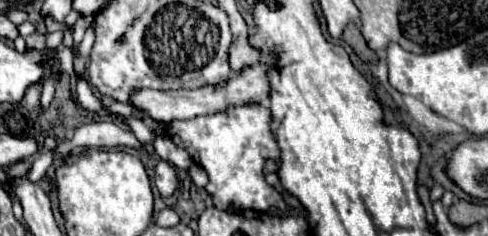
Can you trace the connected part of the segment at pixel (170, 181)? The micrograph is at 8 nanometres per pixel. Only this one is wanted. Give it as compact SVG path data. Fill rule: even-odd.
M159 162L157 168L155 168L155 186L159 190L159 194L163 198L169 198L175 190L177 190L177 176L175 176L175 170L171 168L171 164L167 162Z

